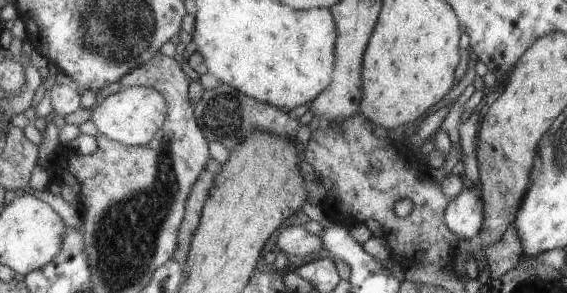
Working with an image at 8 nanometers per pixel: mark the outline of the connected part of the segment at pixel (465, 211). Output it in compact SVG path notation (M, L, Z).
M467 182L463 190L449 200L446 223L461 239L476 241L483 218L483 198Z

